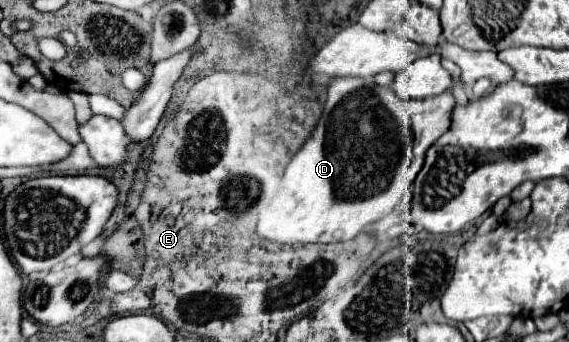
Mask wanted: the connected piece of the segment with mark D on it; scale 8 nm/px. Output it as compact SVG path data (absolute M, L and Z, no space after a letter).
M331 78L329 84L327 84L327 102L325 102L323 114L321 114L319 122L315 124L311 136L305 140L305 144L299 148L299 152L287 164L285 176L283 176L283 190L273 200L269 210L259 216L257 234L261 234L263 238L267 238L271 242L279 242L279 244L311 244L311 242L327 244L327 242L345 242L345 240L355 238L357 234L361 234L365 230L365 226L373 224L375 220L383 218L383 216L387 216L389 212L393 212L395 206L409 194L415 176L423 168L425 152L445 132L445 128L449 128L449 112L453 110L453 106L455 106L455 98L453 98L451 90L447 90L443 94L437 94L437 96L431 96L431 98L425 98L425 100L405 100L403 102L401 98L397 98L397 94L393 90L377 86L375 82L371 82L367 78Z

